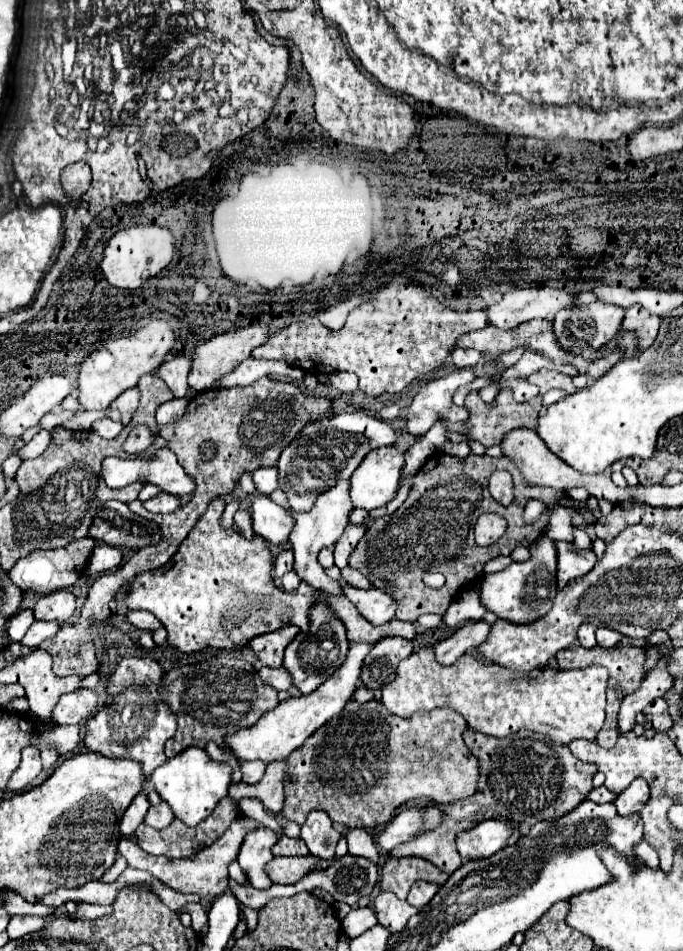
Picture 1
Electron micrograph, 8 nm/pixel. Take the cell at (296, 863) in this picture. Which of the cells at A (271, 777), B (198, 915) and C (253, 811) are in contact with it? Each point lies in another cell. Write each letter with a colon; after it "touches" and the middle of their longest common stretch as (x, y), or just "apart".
A: apart
B: apart
C: apart

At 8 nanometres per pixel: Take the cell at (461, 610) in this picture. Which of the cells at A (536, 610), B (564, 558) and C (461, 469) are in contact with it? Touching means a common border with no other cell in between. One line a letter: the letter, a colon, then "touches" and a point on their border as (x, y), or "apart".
A: touches (482, 604)
B: apart
C: touches (453, 600)

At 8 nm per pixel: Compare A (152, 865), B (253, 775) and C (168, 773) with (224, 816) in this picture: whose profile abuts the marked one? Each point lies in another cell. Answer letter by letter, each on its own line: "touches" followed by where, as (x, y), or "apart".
A: touches (161, 855)
B: apart
C: touches (204, 819)

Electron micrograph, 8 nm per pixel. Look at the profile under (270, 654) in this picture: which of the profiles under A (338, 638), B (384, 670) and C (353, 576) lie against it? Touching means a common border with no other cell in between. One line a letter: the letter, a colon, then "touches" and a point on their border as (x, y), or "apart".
A: touches (287, 646)
B: apart
C: apart

